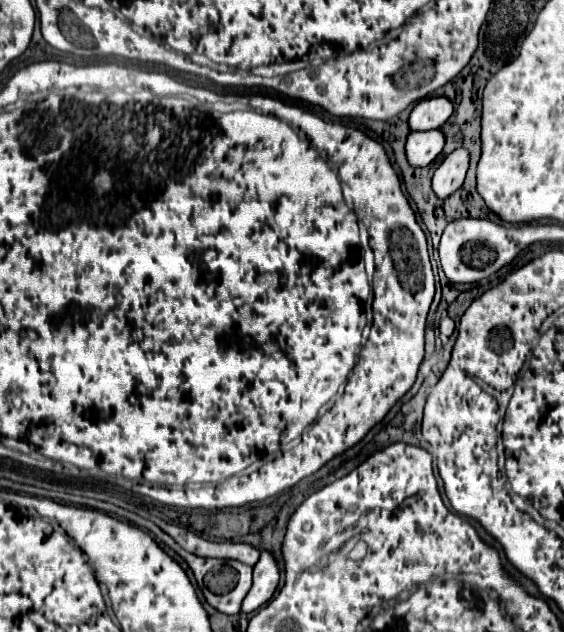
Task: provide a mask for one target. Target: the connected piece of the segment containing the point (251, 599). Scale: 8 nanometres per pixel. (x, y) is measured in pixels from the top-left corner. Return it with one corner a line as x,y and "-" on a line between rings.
264,550
254,566
254,584
242,602
242,612
254,612
266,604
280,582
280,568
272,552

